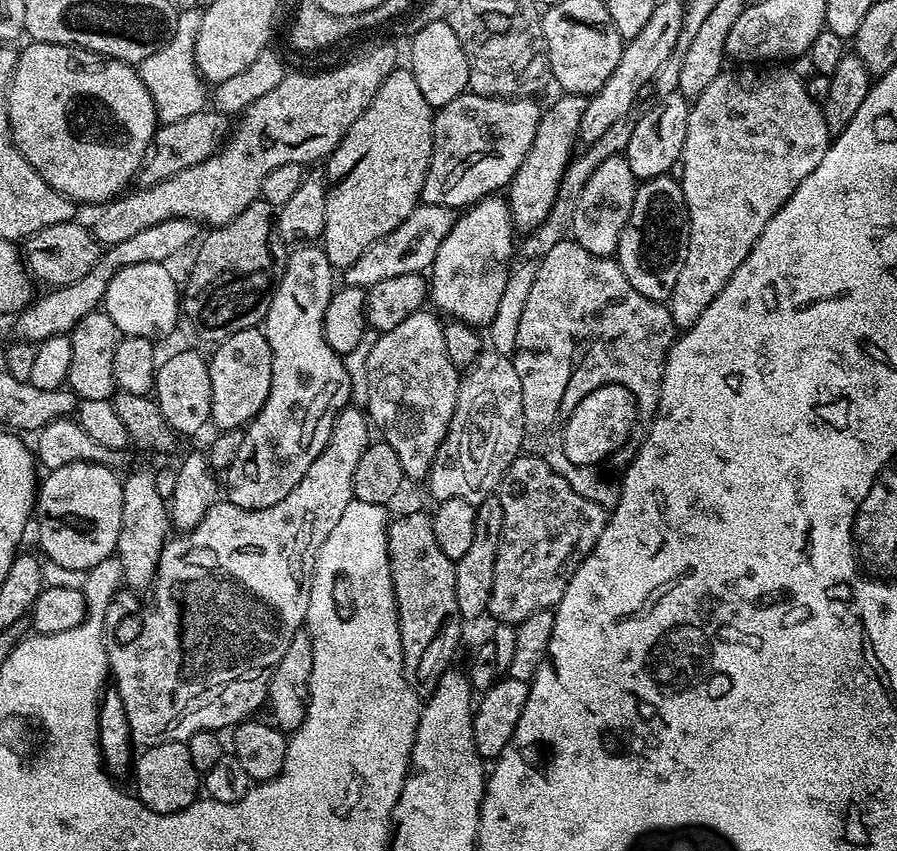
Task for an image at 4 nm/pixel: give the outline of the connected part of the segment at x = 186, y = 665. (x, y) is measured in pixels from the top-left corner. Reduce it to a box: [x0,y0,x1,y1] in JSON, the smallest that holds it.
[102,406,370,749]

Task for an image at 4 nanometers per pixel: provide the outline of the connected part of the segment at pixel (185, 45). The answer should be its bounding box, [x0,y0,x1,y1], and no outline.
[138,7,206,124]

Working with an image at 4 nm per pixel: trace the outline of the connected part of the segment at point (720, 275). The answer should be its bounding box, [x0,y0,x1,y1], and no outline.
[666,66,830,330]

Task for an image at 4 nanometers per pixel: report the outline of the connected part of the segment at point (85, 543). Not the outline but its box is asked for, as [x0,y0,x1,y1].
[34,462,122,573]

